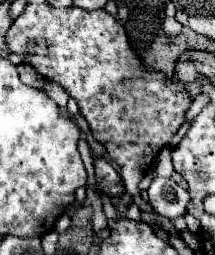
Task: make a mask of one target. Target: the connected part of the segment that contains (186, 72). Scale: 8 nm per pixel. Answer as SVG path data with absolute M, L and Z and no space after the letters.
M177 63L177 67L175 67L175 75L183 81L185 79L185 83L187 83L187 89L191 91L191 97L195 97L197 93L199 93L199 85L197 85L197 81L199 81L199 73L197 73L197 69L195 69L195 65L193 63Z

